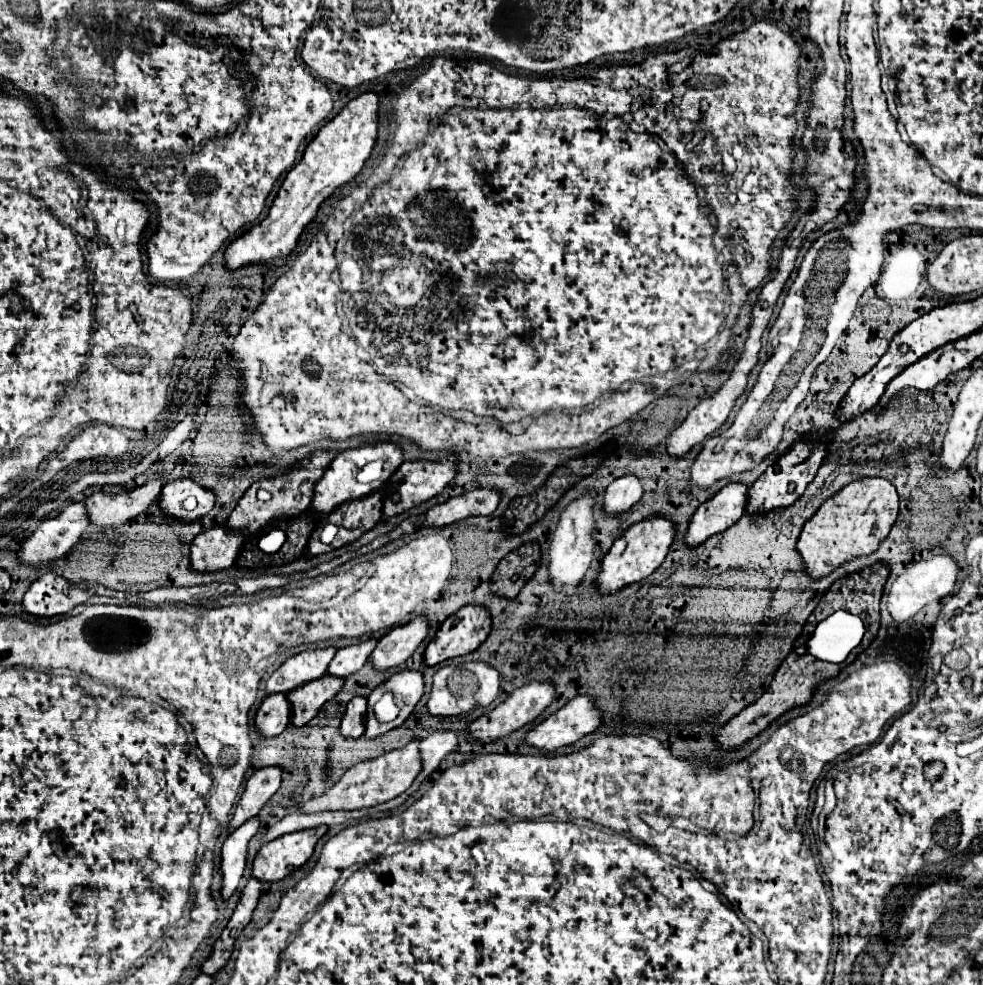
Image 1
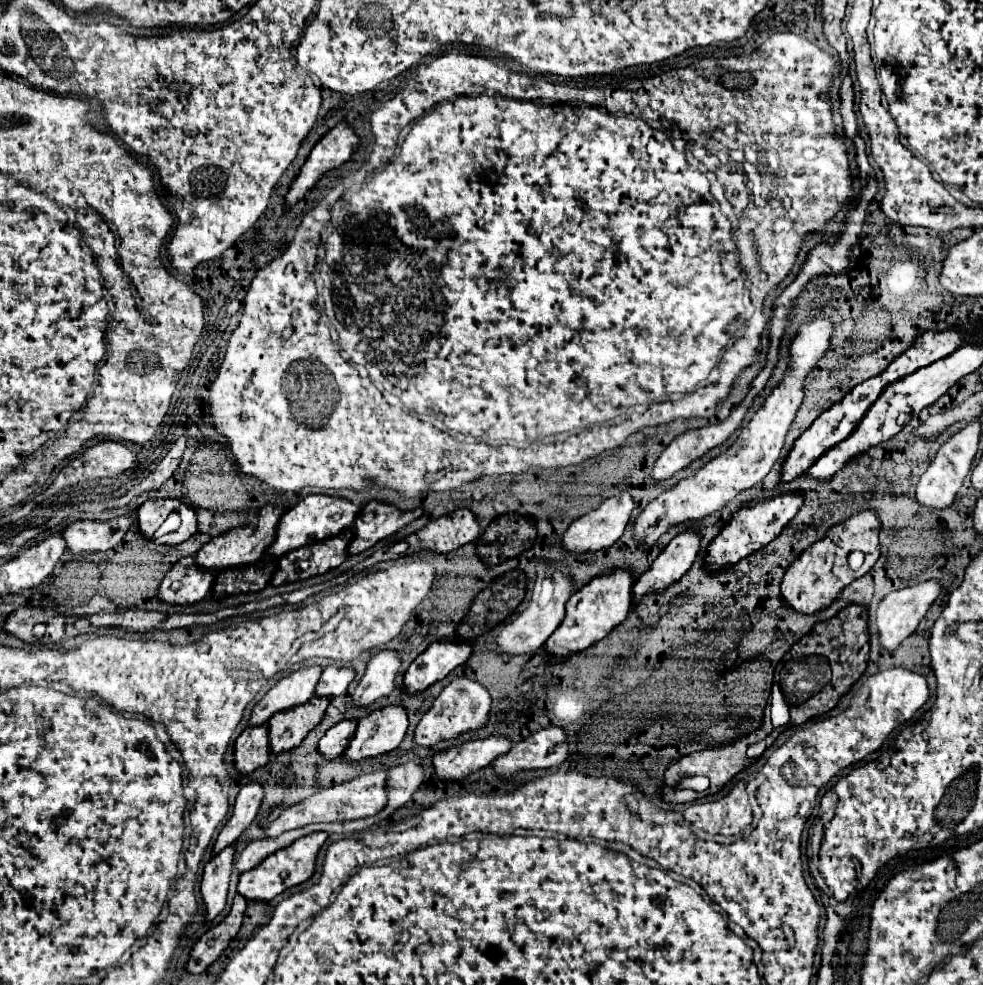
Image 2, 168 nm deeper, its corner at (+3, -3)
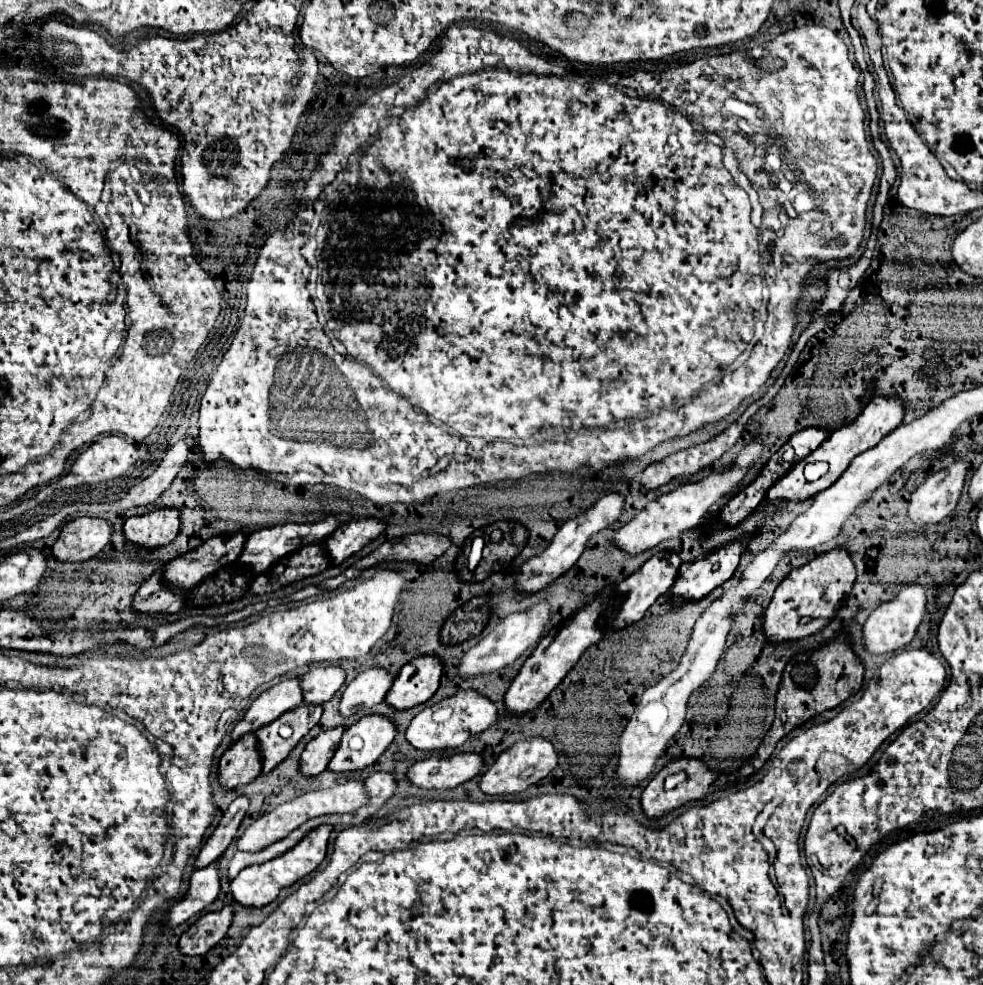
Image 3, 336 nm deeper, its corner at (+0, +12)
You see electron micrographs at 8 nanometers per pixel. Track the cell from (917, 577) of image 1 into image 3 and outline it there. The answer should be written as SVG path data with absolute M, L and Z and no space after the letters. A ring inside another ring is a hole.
M917 583L901 585L901 591L891 601L881 603L863 625L863 637L867 649L879 655L879 653L893 653L905 647L915 637L915 631L925 615L925 605L927 605L927 589L923 585Z

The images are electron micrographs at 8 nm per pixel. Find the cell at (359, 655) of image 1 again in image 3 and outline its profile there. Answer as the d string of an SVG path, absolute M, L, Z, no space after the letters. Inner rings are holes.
M315 665L303 679L301 689L305 703L325 703L345 683L345 669L341 665Z

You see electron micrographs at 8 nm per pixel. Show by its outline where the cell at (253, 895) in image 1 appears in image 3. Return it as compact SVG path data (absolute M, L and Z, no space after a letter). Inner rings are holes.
M225 905L219 911L203 915L181 935L179 939L181 953L205 955L227 935L231 921L233 921L233 905Z

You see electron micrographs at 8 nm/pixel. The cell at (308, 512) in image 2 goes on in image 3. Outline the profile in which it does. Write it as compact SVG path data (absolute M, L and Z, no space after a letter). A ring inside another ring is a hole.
M333 513L325 515L321 521L315 521L315 523L285 523L275 527L263 527L249 535L245 549L239 557L239 563L253 567L255 573L263 573L265 569L269 569L269 565L275 565L281 557L285 557L285 553L293 553L293 549L301 549L301 545L309 545L309 541L323 541L337 527L339 527L339 515L333 515Z

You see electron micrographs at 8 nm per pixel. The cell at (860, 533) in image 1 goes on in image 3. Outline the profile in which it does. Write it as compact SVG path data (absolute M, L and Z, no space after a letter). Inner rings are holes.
M839 547L817 555L803 567L793 569L777 587L763 617L763 631L771 643L785 639L801 639L817 633L835 615L837 605L851 593L855 581L855 563L847 547Z

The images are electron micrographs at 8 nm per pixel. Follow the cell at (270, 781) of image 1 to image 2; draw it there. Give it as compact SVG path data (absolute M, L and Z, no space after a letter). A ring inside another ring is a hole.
M250 782L250 784L242 786L242 790L238 792L236 802L234 802L232 818L226 822L226 826L220 830L220 834L218 834L216 842L214 842L212 856L216 856L222 848L232 846L240 838L240 834L252 824L252 820L256 818L258 808L260 808L262 796L264 796L262 784Z

